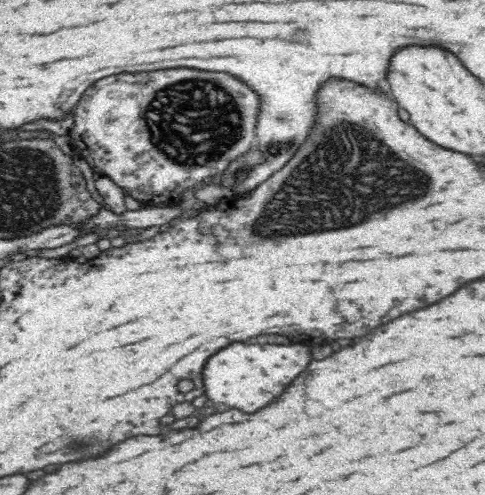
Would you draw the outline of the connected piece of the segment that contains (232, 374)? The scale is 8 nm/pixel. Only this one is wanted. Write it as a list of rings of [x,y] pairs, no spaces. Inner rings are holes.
[[[236,342],[218,350],[218,354],[206,360],[202,370],[204,394],[216,404],[226,404],[242,412],[256,412],[270,400],[274,400],[284,386],[298,376],[308,362],[308,352],[304,346],[258,346]]]

